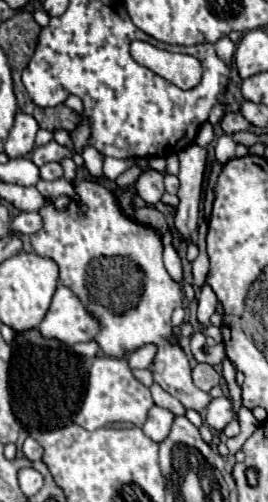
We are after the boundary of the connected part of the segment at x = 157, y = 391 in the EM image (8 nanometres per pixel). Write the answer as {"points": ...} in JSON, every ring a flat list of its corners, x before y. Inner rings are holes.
{"points":[[152,385,150,387,150,391,152,391,152,397,154,397,154,403,158,405,158,407,164,407,164,409,168,409,168,411,172,411,174,415,184,415,184,407,182,407,182,403,176,399,176,397,172,397,170,393,166,393,160,385]]}

